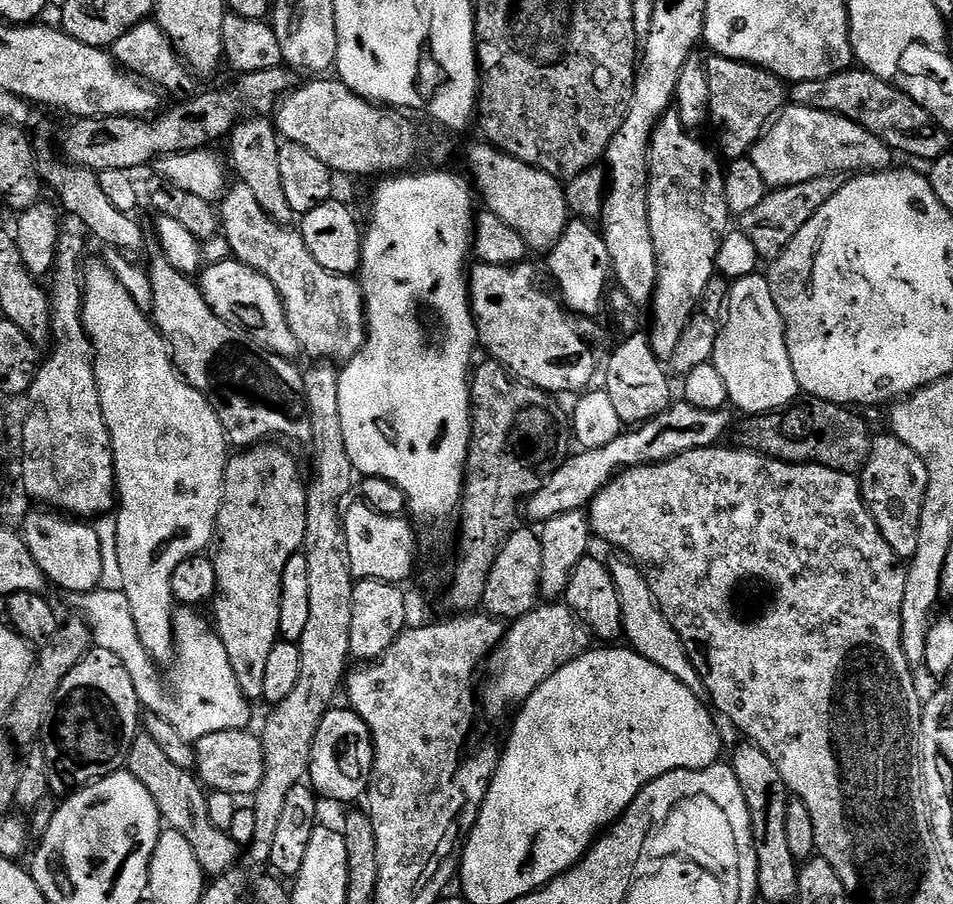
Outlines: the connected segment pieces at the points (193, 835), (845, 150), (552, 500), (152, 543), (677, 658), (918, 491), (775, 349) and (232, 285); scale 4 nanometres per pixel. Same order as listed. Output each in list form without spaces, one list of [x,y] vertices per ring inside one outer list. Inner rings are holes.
[[[147,734],[137,735],[134,746],[130,746],[126,771],[150,790],[150,798],[154,798],[158,806],[161,821],[190,842],[190,850],[194,850],[194,858],[198,858],[198,866],[202,866],[205,877],[215,878],[237,867],[236,859],[242,856],[241,845],[235,844],[227,832],[218,830],[218,826],[210,822],[210,814],[206,811],[208,792],[204,785],[189,769],[174,766],[154,738]]]
[[[789,103],[780,109],[776,119],[765,128],[763,136],[751,150],[750,159],[762,174],[762,182],[766,182],[769,189],[773,189],[798,186],[798,182],[810,182],[810,178],[822,178],[829,174],[882,172],[885,168],[893,167],[894,153],[886,146],[886,142],[882,142],[882,138],[874,138],[870,130],[858,126],[858,122],[850,122],[850,118]]]
[[[673,402],[662,414],[644,424],[638,424],[621,431],[614,442],[580,450],[569,455],[564,465],[554,473],[538,490],[534,490],[522,505],[523,515],[536,520],[537,525],[545,524],[550,518],[556,518],[563,512],[578,512],[587,509],[601,488],[625,468],[637,468],[643,464],[660,464],[663,460],[672,460],[695,448],[711,448],[719,445],[720,440],[733,427],[733,413],[728,410],[700,410],[683,402]]]
[[[89,259],[82,268],[82,283],[84,286],[84,305],[82,306],[82,318],[84,319],[84,329],[92,340],[92,350],[94,353],[94,367],[96,370],[96,385],[98,394],[102,402],[102,414],[108,427],[108,433],[112,439],[112,460],[116,464],[116,490],[118,493],[118,511],[115,513],[116,533],[118,534],[118,559],[122,569],[122,575],[126,586],[124,593],[130,602],[130,614],[134,618],[134,626],[138,630],[138,638],[142,638],[142,646],[152,655],[157,665],[171,665],[176,654],[176,641],[174,639],[174,609],[177,603],[172,597],[172,579],[174,570],[178,570],[178,565],[186,562],[186,558],[201,555],[204,548],[213,543],[216,531],[216,519],[220,513],[220,503],[224,497],[224,471],[230,459],[230,445],[227,436],[222,430],[222,422],[218,422],[218,414],[210,406],[207,396],[199,392],[194,385],[188,383],[181,376],[175,364],[172,362],[172,353],[160,334],[159,328],[150,319],[149,313],[143,312],[134,298],[130,296],[129,290],[123,286],[119,278],[103,259]]]
[[[616,554],[613,560],[607,561],[607,565],[622,610],[622,636],[627,647],[637,652],[642,658],[654,662],[654,666],[662,666],[662,670],[674,674],[674,678],[678,678],[678,682],[682,682],[682,686],[686,686],[690,691],[697,694],[703,693],[704,683],[698,670],[694,670],[694,662],[690,662],[686,654],[686,646],[678,638],[670,622],[666,622],[666,618],[660,613],[654,594],[639,566],[623,554]]]
[[[877,435],[858,479],[864,504],[870,510],[882,538],[886,538],[890,550],[901,561],[911,560],[918,546],[922,502],[928,489],[928,475],[922,458],[918,458],[918,454],[914,454],[914,450],[910,450],[910,446],[896,436]]]
[[[753,274],[732,281],[730,310],[728,317],[719,325],[710,362],[718,374],[722,374],[728,404],[737,413],[778,412],[789,407],[801,395],[796,368],[790,366],[790,354],[786,350],[784,319],[774,302],[767,275]]]
[[[229,258],[217,264],[208,264],[199,273],[198,283],[210,310],[214,310],[214,314],[227,324],[233,324],[246,333],[259,348],[285,358],[301,355],[298,338],[294,338],[294,330],[290,330],[290,322],[286,322],[282,298],[278,290],[274,290],[274,282],[270,282],[270,278],[238,259]]]

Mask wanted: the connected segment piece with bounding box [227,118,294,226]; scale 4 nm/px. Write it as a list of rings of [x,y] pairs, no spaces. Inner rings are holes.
[[[245,118],[232,130],[231,137],[227,141],[229,152],[227,155],[230,157],[235,175],[236,172],[240,175],[237,176],[239,183],[250,186],[250,190],[254,190],[254,198],[258,198],[258,206],[262,206],[281,226],[288,226],[293,223],[294,213],[290,210],[290,202],[286,202],[286,194],[282,191],[282,173],[278,167],[278,150],[281,143],[276,125],[271,119]]]

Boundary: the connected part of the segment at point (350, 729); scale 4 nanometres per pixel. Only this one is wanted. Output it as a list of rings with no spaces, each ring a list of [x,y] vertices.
[[[333,707],[322,718],[318,732],[314,734],[312,761],[308,767],[311,787],[317,797],[337,800],[340,804],[348,804],[365,795],[368,791],[370,774],[374,766],[374,746],[372,735],[362,722],[362,718],[351,707]]]

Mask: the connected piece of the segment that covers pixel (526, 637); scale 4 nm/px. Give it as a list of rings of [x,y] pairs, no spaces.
[[[541,602],[530,614],[511,621],[507,625],[504,638],[491,653],[486,664],[488,677],[483,677],[482,691],[478,700],[490,715],[496,716],[507,708],[515,709],[550,678],[562,666],[566,666],[583,652],[589,651],[590,633],[587,626],[580,623],[576,613],[564,602]]]

